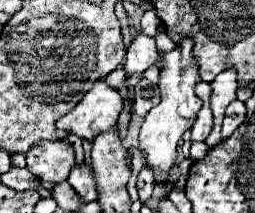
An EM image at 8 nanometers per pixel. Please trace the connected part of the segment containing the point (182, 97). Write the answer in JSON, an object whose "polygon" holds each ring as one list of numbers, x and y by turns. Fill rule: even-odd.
{"polygon":[[183,37,181,43,175,45,173,51,159,53,159,89,161,89,161,103,153,107,143,123,139,133,139,149,147,155,147,165,155,171,155,181,167,181,167,173,175,163,177,157,177,143,181,135,191,129,195,123,197,111,201,109,201,99,195,95,195,85,199,81,199,67,193,55,193,39]]}

